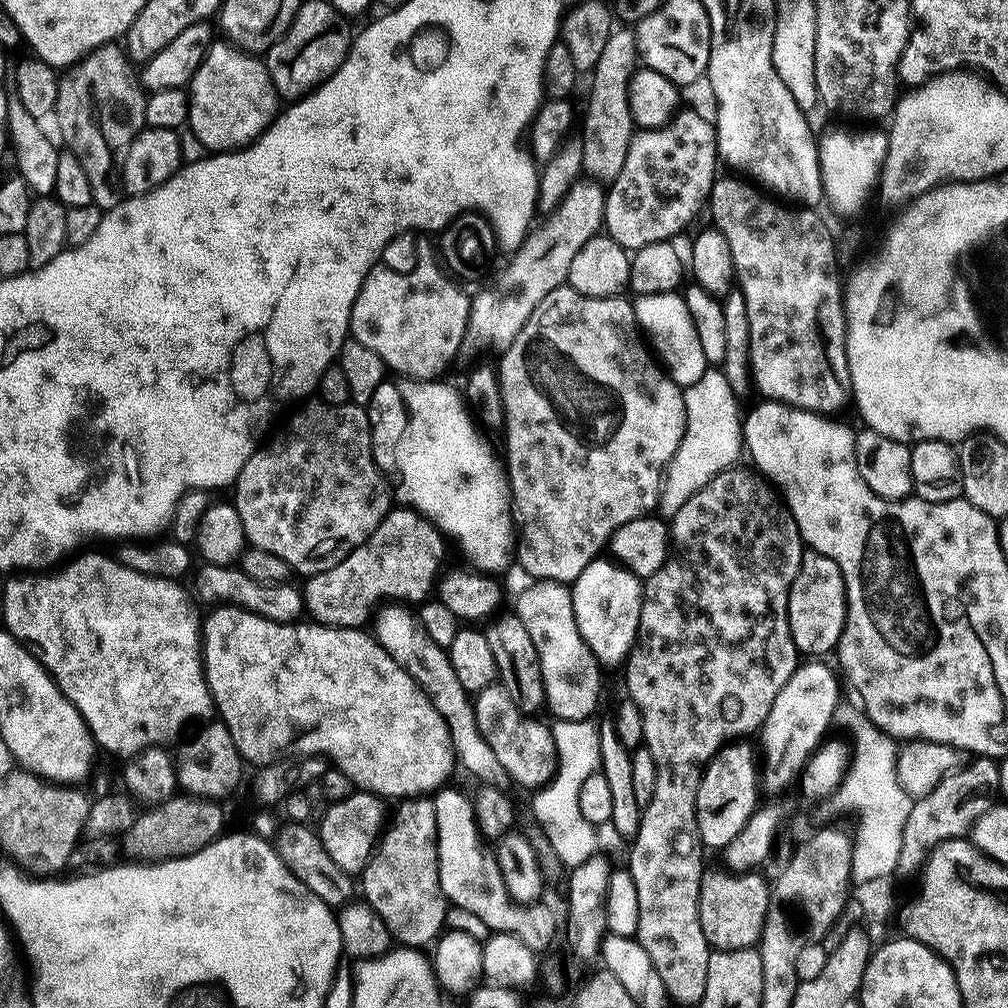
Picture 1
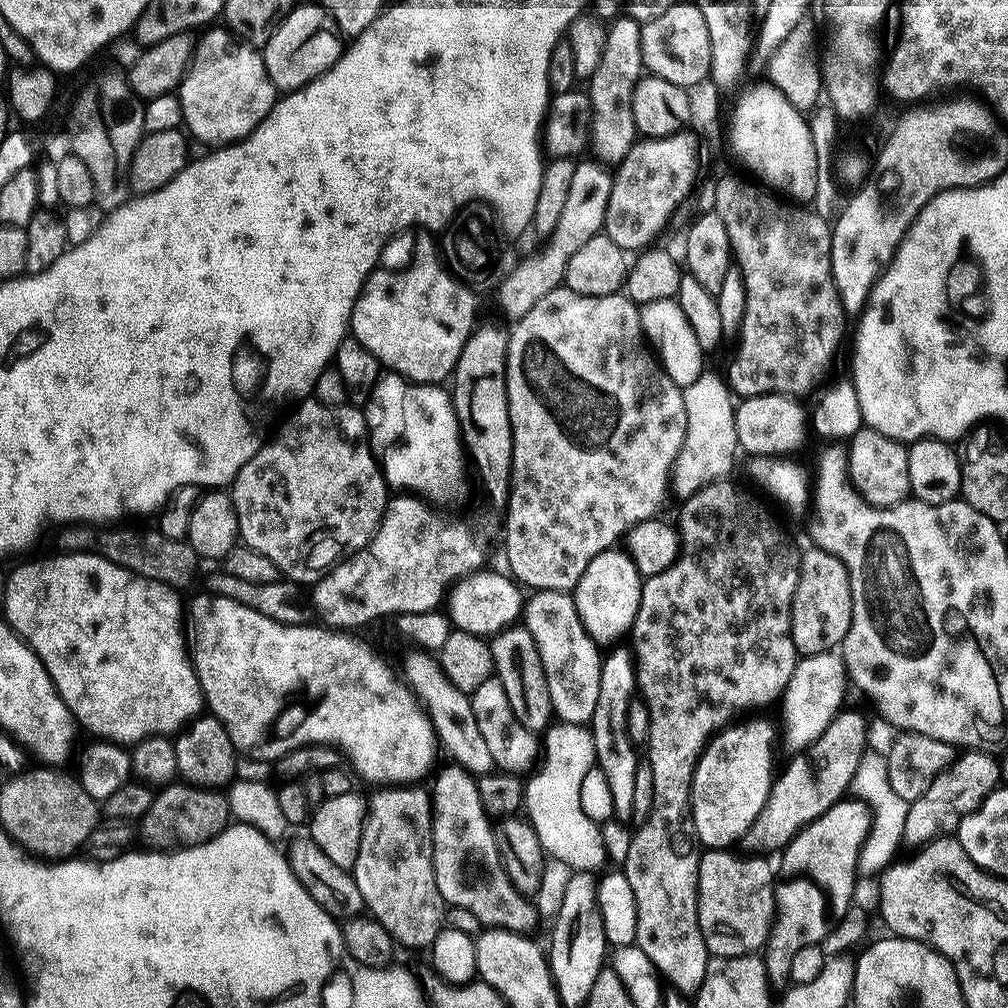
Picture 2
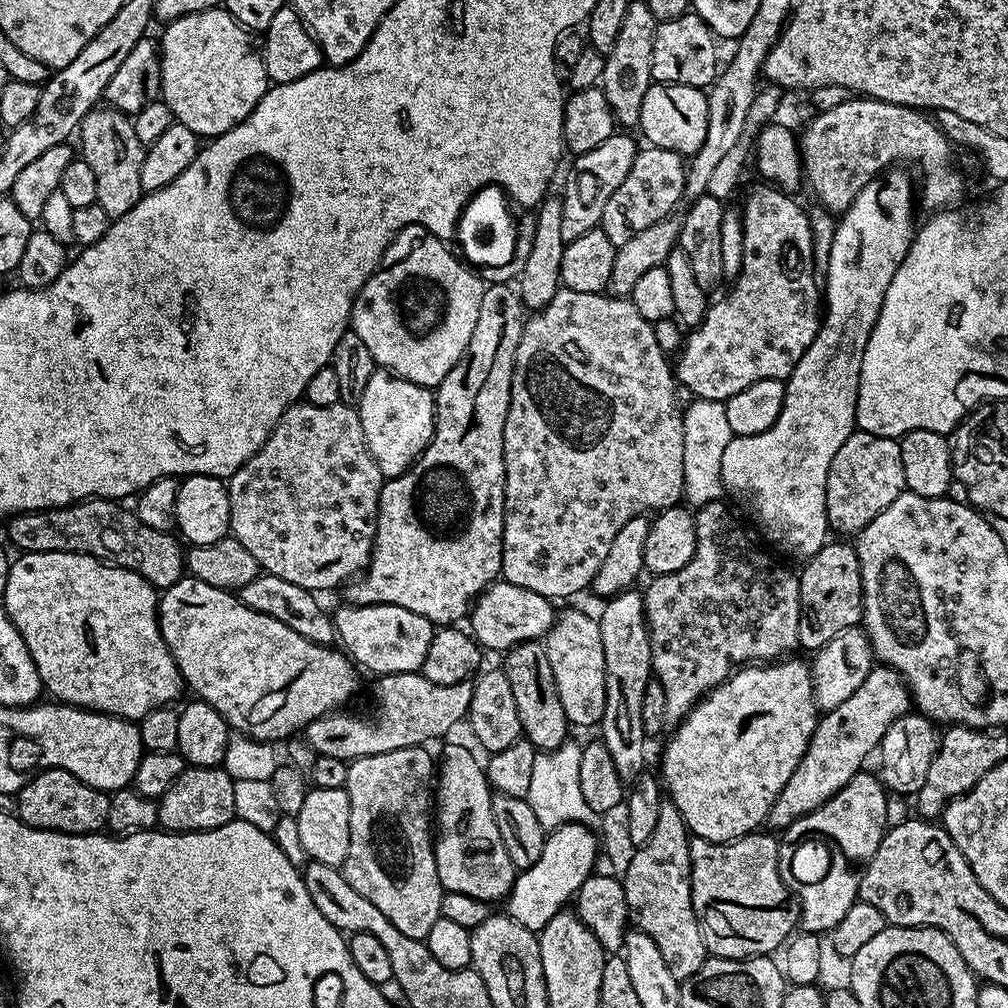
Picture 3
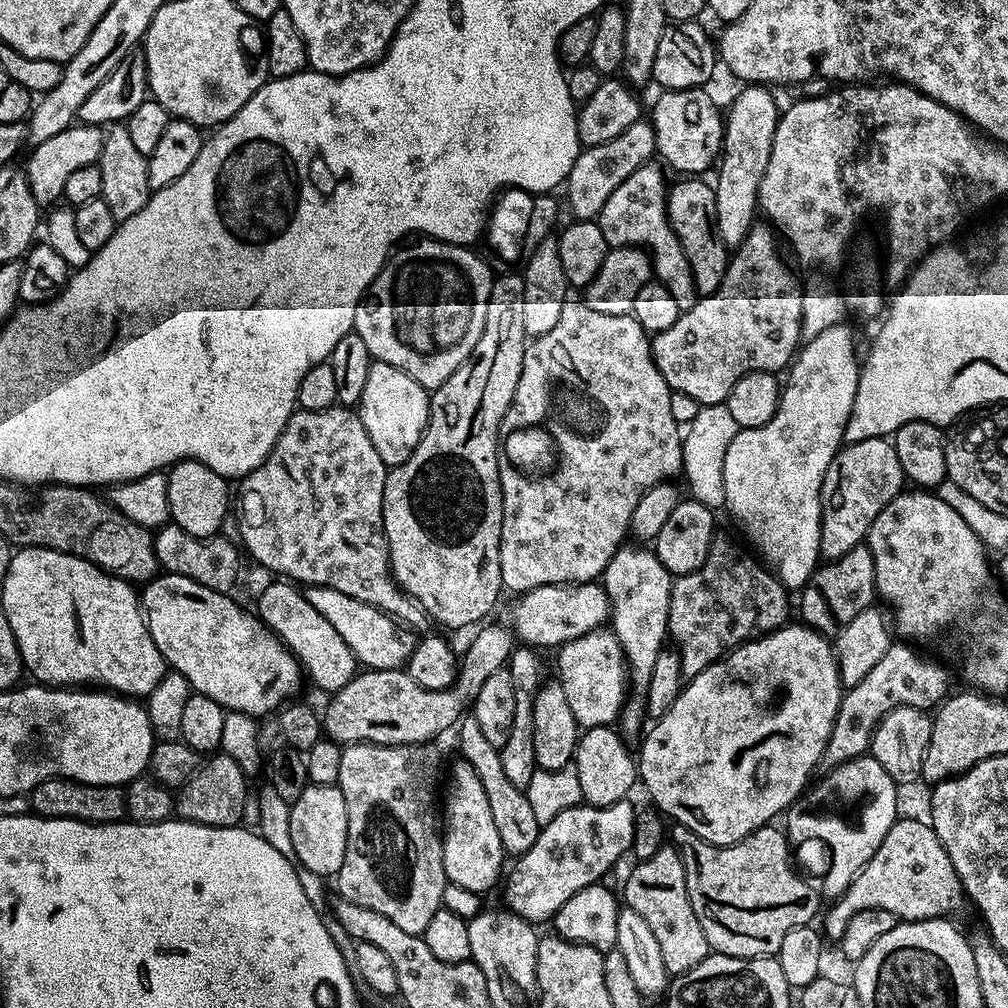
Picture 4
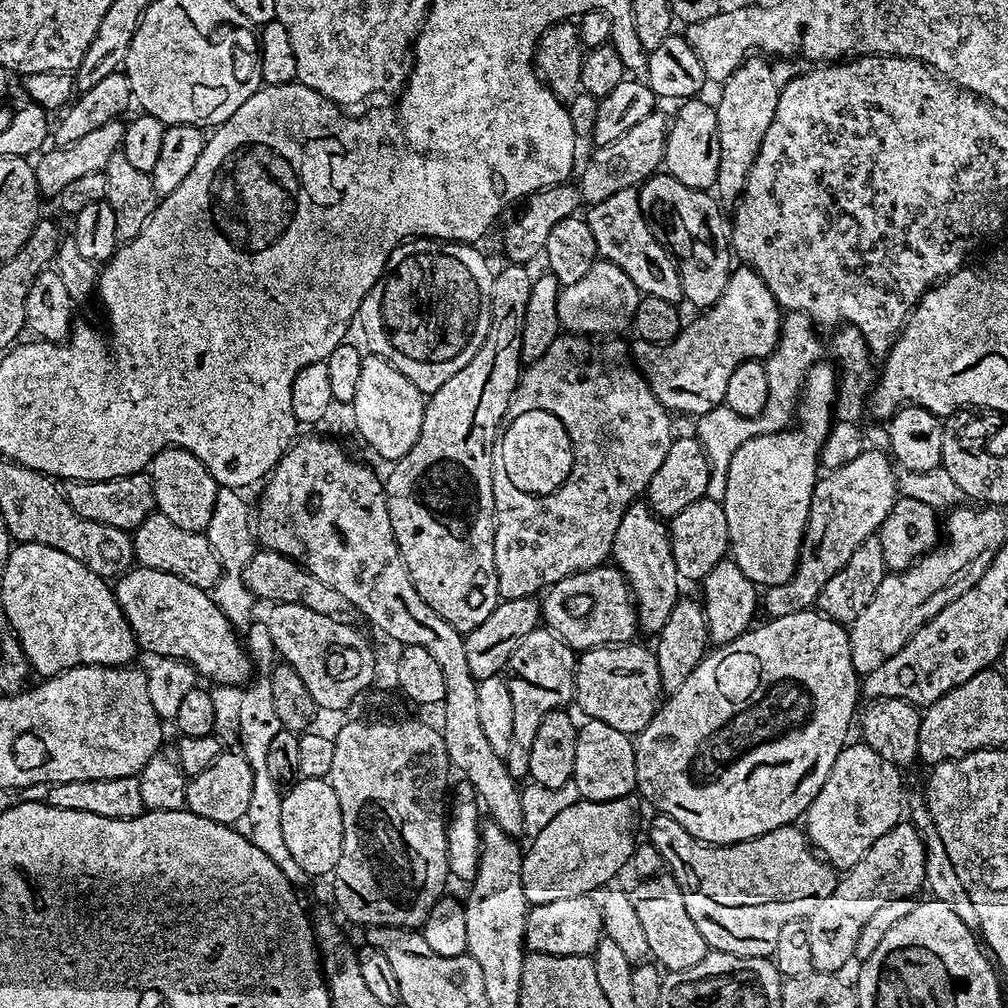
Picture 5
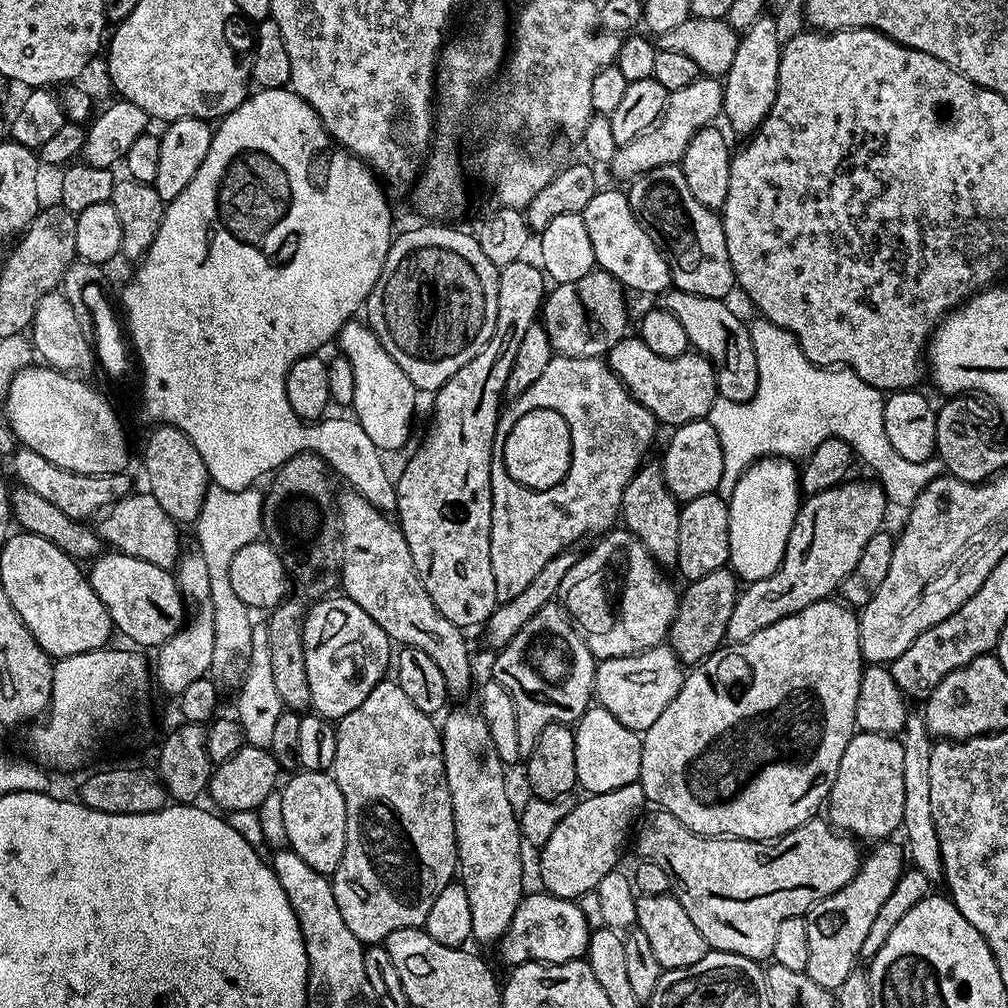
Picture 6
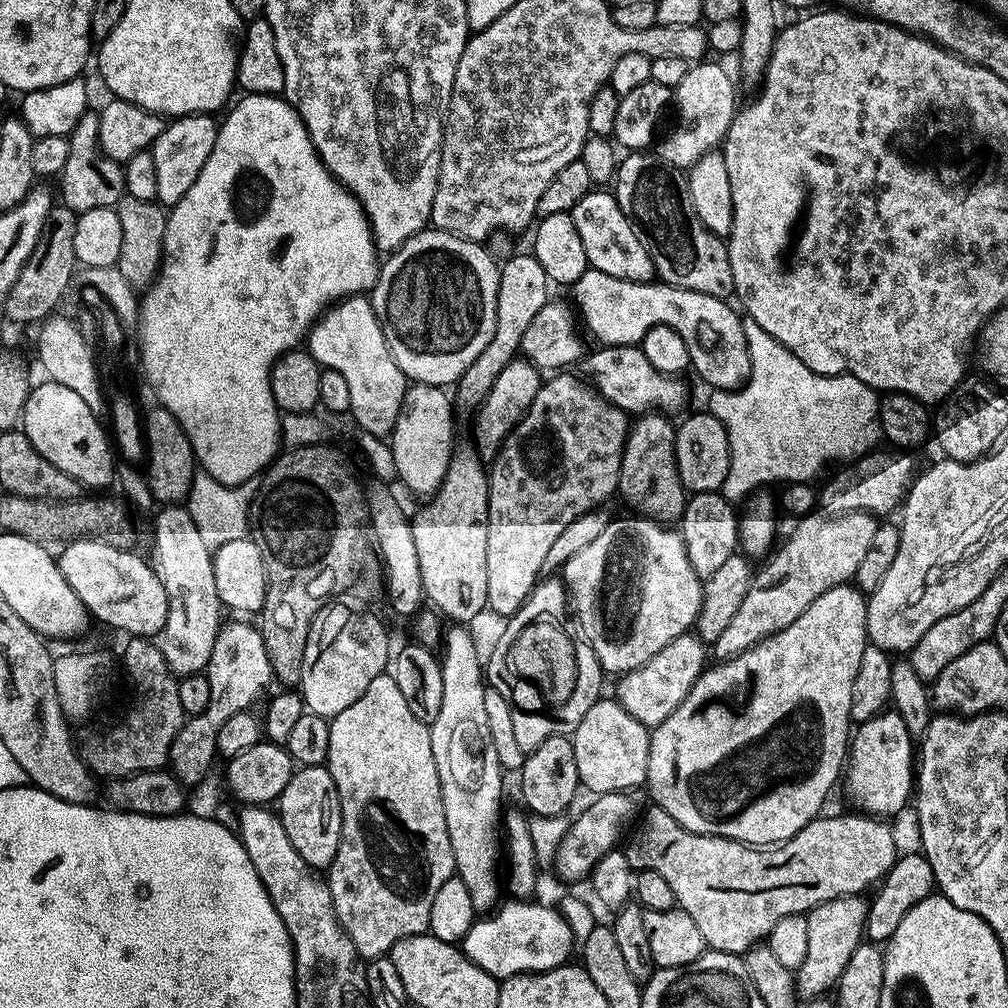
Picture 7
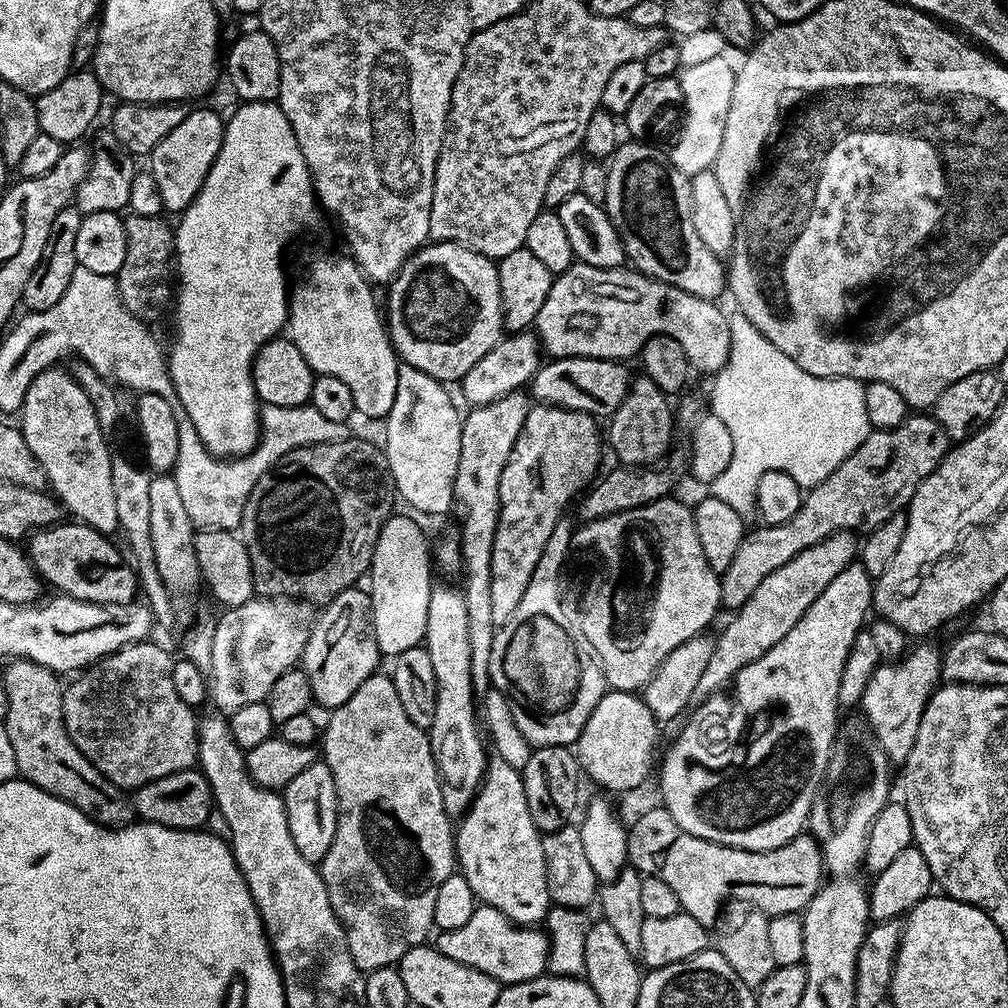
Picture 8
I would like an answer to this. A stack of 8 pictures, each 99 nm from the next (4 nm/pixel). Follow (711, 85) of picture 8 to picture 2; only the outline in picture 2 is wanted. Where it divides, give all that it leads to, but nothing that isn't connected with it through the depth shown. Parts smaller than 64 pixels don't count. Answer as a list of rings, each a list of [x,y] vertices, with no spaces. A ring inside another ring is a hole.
[[[581,159],[577,163],[574,180],[570,182],[570,198],[566,198],[562,218],[558,218],[558,226],[547,239],[548,246],[544,253],[541,256],[525,255],[514,270],[514,274],[510,274],[510,278],[499,281],[500,304],[512,315],[512,318],[525,316],[534,306],[534,302],[538,302],[538,298],[550,294],[550,290],[561,287],[570,258],[574,258],[575,252],[586,242],[590,242],[590,238],[601,235],[612,189],[613,173],[607,172],[604,169],[607,167],[603,163],[588,159]]]

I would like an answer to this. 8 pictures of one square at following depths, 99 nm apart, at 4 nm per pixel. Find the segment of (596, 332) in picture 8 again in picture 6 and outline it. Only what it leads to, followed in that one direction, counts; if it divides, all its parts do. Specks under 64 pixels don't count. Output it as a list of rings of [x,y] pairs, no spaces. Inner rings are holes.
[[[669,290],[662,296],[663,308],[682,322],[689,345],[712,361],[719,399],[746,402],[754,398],[758,390],[758,358],[748,333],[748,324],[740,321],[726,305],[724,300],[695,296],[679,290]]]

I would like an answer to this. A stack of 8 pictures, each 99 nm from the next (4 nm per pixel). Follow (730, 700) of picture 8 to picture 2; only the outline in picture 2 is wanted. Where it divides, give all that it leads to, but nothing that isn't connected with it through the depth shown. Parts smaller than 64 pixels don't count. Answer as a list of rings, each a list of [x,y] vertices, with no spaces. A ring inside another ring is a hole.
[[[748,720],[745,724],[729,723],[721,728],[704,745],[696,760],[696,769],[692,774],[692,817],[696,827],[697,841],[705,849],[731,849],[735,842],[743,841],[744,835],[758,818],[762,806],[766,806],[766,798],[772,789],[774,768],[772,772],[772,747],[778,744],[778,728],[768,720]]]

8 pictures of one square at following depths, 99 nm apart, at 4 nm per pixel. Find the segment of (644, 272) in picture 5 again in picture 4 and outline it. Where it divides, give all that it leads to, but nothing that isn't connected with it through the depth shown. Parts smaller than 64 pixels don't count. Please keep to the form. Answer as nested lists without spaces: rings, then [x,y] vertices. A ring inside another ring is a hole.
[[[645,162],[610,194],[606,206],[602,206],[598,223],[606,238],[609,249],[632,245],[646,250],[651,257],[652,271],[655,279],[666,286],[673,295],[681,312],[695,306],[698,293],[694,286],[694,274],[690,270],[690,262],[686,259],[685,251],[678,242],[677,235],[669,225],[668,220],[668,189],[669,181],[664,181],[665,169],[656,162]]]

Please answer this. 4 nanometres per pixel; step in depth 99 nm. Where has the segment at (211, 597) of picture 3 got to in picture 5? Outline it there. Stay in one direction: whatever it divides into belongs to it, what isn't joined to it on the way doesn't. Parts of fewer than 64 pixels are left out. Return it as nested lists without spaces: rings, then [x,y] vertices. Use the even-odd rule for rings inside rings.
[[[133,566],[115,581],[114,591],[120,609],[136,635],[136,643],[141,649],[153,652],[153,657],[170,660],[185,660],[191,664],[201,677],[212,680],[213,685],[234,684],[244,686],[253,679],[254,660],[249,655],[241,633],[233,628],[220,607],[212,600],[205,589],[194,586],[174,574],[166,574],[162,570]]]

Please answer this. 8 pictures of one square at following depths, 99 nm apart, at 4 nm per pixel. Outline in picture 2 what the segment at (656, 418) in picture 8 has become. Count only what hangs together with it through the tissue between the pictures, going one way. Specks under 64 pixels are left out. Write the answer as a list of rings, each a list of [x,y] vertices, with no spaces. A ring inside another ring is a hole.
[[[613,647],[612,653],[603,657],[600,665],[600,681],[598,682],[598,706],[594,706],[594,714],[590,721],[590,731],[596,764],[606,774],[606,783],[610,785],[610,795],[614,797],[614,816],[621,822],[632,819],[634,806],[634,774],[642,763],[641,757],[636,757],[637,745],[633,744],[628,733],[627,718],[630,702],[637,695],[636,662],[631,647]]]

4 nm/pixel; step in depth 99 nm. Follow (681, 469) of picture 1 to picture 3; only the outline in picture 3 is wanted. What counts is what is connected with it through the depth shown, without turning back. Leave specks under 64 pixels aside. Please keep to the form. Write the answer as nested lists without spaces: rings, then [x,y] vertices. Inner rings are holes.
[[[719,400],[691,401],[693,404],[683,409],[684,414],[684,500],[689,505],[699,506],[721,499],[725,495],[722,482],[722,456],[726,446],[732,441],[730,422],[726,422],[726,410]]]

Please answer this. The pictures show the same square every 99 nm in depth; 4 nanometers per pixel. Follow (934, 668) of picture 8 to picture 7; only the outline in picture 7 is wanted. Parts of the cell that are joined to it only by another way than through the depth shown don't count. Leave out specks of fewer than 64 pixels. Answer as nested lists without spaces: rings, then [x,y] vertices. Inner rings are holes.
[[[895,710],[879,712],[851,733],[846,767],[842,772],[842,788],[852,799],[853,809],[877,818],[893,818],[904,807],[909,807],[914,796],[914,738],[906,730],[906,722]]]

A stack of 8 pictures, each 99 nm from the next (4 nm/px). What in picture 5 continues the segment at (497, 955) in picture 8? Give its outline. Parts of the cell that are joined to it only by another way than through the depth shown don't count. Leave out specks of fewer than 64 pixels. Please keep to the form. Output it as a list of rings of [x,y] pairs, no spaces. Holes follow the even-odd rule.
[[[585,895],[561,898],[558,901],[547,901],[545,905],[531,905],[524,927],[525,949],[528,952],[554,954],[555,956],[591,956],[604,936],[604,918],[600,912],[600,904],[592,899],[591,895]]]

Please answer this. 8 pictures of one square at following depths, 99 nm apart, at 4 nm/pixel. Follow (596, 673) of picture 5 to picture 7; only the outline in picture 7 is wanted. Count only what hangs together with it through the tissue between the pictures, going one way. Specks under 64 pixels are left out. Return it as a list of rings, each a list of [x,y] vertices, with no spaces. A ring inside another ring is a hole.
[[[691,631],[684,632],[674,638],[674,642],[662,646],[662,650],[658,650],[658,654],[650,658],[650,662],[623,673],[617,679],[620,681],[616,684],[614,698],[648,729],[658,727],[662,722],[666,722],[666,718],[670,718],[670,714],[674,714],[674,710],[678,710],[678,706],[682,706],[686,694],[690,694],[694,682],[704,671],[704,651],[706,645],[699,636]]]

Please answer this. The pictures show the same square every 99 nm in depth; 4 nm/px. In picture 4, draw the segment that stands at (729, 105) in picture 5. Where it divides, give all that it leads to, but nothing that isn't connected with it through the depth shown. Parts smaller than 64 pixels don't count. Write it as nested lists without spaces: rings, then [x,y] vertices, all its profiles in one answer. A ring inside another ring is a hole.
[[[749,83],[736,97],[732,100],[732,105],[729,106],[728,112],[726,108],[726,119],[723,121],[724,125],[724,142],[722,145],[722,151],[718,157],[718,167],[715,169],[716,180],[714,179],[714,206],[718,209],[718,234],[722,234],[722,242],[728,245],[729,249],[735,250],[739,248],[740,243],[746,238],[746,234],[750,234],[752,225],[757,223],[758,220],[758,205],[760,199],[758,198],[758,190],[760,189],[760,183],[762,182],[762,174],[766,174],[766,162],[770,162],[770,150],[774,146],[774,130],[778,126],[780,121],[781,109],[776,108],[776,100],[771,96],[767,87],[759,84]]]

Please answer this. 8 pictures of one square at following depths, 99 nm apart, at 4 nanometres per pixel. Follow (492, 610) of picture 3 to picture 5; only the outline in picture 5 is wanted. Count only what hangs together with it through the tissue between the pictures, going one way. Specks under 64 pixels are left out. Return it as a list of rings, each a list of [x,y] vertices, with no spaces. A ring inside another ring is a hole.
[[[601,566],[560,580],[542,596],[542,620],[574,650],[602,644],[627,644],[638,632],[636,605],[619,568]]]

